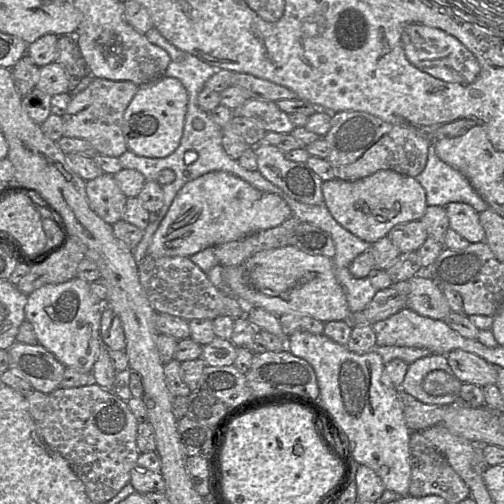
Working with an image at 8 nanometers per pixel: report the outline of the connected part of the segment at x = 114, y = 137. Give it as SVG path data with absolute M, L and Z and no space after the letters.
M94 78L84 90L72 95L62 116L63 136L86 140L100 155L118 158L128 149L123 135L124 112L138 88L131 81Z

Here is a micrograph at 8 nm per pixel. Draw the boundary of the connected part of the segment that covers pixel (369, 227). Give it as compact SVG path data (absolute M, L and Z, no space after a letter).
M379 170L355 181L334 178L322 183L323 204L333 218L361 240L372 244L395 225L420 220L427 208L426 192L411 176L393 170Z

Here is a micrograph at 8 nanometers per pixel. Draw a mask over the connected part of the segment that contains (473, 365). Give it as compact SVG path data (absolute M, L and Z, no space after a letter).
M461 349L450 351L447 361L452 373L462 382L478 386L495 384L497 381L497 368L476 354Z

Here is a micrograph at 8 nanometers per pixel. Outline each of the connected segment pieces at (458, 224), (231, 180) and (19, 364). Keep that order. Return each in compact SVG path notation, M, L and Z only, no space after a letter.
M451 202L445 208L449 218L449 228L470 243L484 241L485 231L480 223L479 213L471 205L463 202Z
M208 172L187 182L176 194L152 237L149 255L190 257L208 247L276 227L291 215L290 207L279 195L260 191L228 172Z
M16 341L7 351L10 369L30 383L35 391L49 395L59 388L65 366L43 346Z

